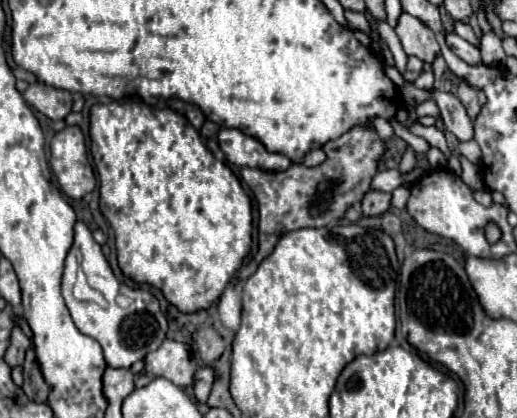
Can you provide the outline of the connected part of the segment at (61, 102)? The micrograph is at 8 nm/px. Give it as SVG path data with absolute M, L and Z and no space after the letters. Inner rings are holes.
M30 85L24 91L24 99L28 105L38 109L50 119L64 119L72 111L72 95L62 89L54 87L44 87L44 85Z

